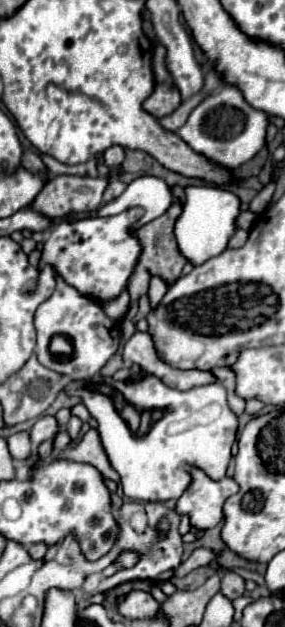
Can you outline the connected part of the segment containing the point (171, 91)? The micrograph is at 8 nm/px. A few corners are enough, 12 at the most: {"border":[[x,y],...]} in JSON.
{"border":[[161,82],[143,102],[155,118],[175,112],[181,94],[173,82]]}

